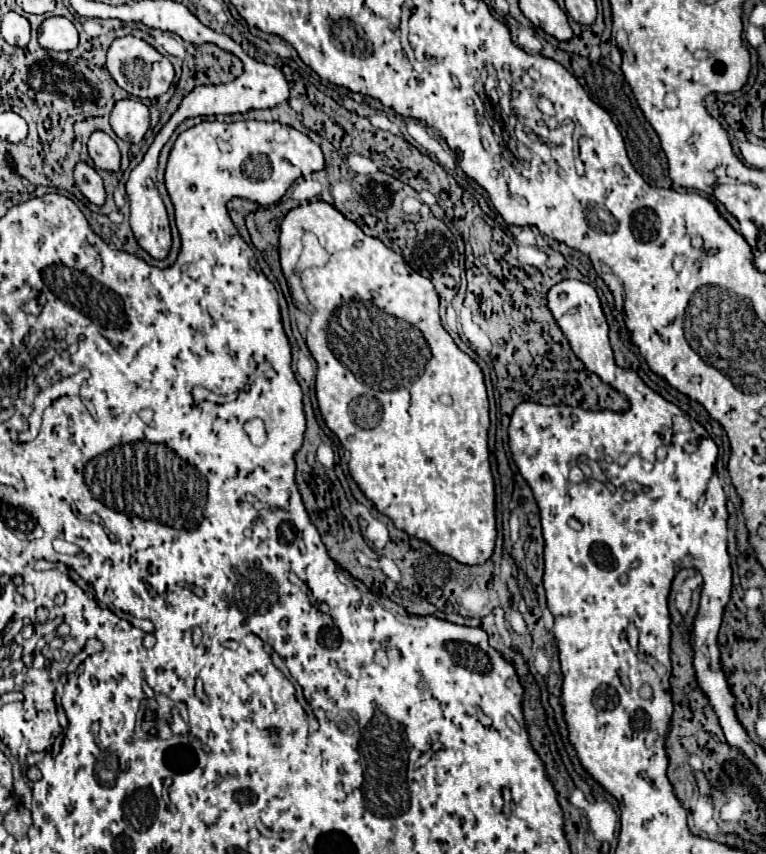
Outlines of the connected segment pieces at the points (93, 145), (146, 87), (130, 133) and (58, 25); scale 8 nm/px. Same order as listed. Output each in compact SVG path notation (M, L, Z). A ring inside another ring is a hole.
M94 131L88 141L88 153L98 169L104 171L118 171L120 169L120 151L112 137L102 131Z
M126 35L116 39L110 49L108 49L108 61L106 61L106 69L110 71L112 79L130 95L140 97L140 99L154 99L162 93L166 93L174 81L174 67L172 63L158 53L152 45L148 45L146 41Z
M132 99L118 101L110 115L110 125L122 141L140 143L150 127L148 107L142 101Z
M48 17L38 29L38 43L48 51L74 51L78 31L66 17Z

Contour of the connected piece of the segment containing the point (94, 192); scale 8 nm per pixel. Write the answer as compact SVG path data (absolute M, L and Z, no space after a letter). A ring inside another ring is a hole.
M78 163L74 169L74 179L76 185L80 189L80 193L94 205L104 205L106 201L106 191L104 191L104 183L102 177L96 173L94 167L90 167L88 163Z

